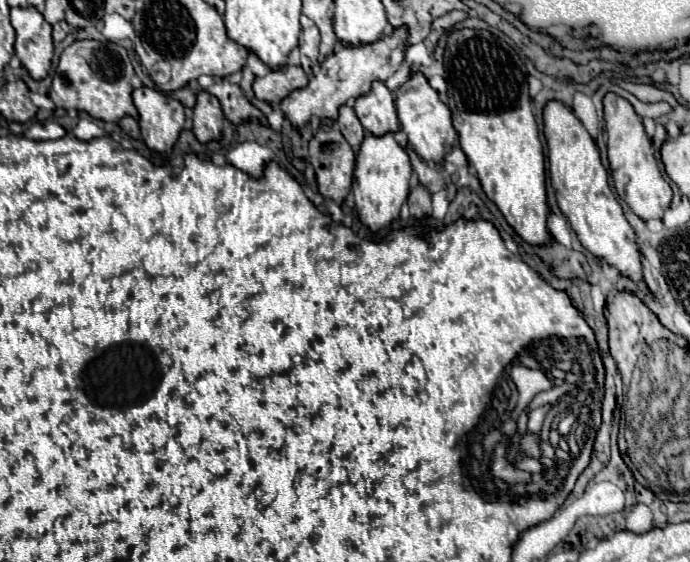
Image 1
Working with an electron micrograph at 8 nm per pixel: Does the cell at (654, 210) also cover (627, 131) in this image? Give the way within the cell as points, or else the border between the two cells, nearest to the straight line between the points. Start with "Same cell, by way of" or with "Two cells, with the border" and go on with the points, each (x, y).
Same cell, by way of (632, 171)

